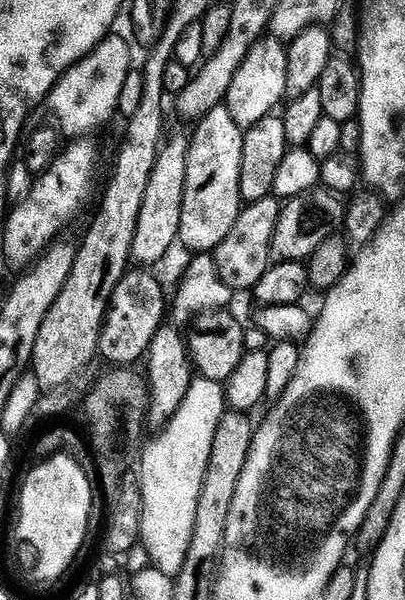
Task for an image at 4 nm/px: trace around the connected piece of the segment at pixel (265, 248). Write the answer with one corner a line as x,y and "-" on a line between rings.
270,197
263,201
242,206
235,226
231,233
219,244
215,252
218,273
222,280
232,288
245,291
256,288
258,281
269,271
273,263
271,247
273,245
273,234
275,227
279,225
279,213
283,206
282,200
277,197

